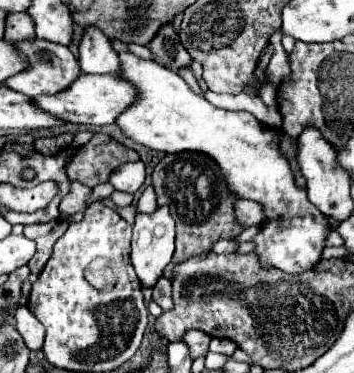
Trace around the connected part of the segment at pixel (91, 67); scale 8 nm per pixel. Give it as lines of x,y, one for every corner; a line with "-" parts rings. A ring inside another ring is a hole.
87,26
79,42
79,64
83,72
91,74
117,74
119,58
111,48
109,38
101,30

